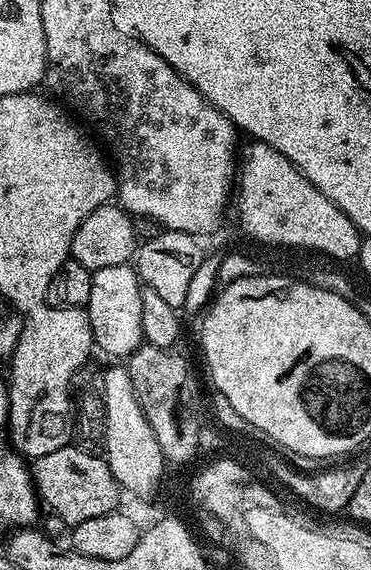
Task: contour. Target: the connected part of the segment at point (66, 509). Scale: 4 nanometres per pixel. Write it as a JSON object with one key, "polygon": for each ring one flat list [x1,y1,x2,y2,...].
{"polygon":[[71,444,64,448,56,448,56,452,48,452,48,456,33,459,32,477,39,499,45,505,47,502,51,512,60,521,67,522,67,527,79,526,84,524,84,520,113,514,119,509,120,487,112,476,105,457,83,450,81,445]]}

